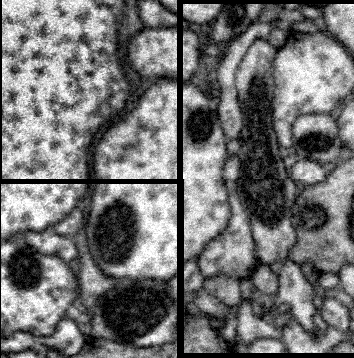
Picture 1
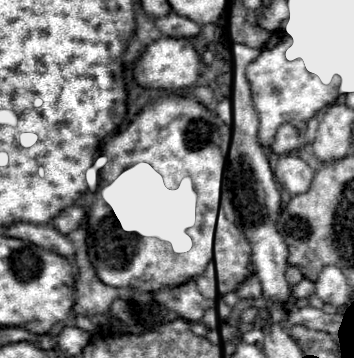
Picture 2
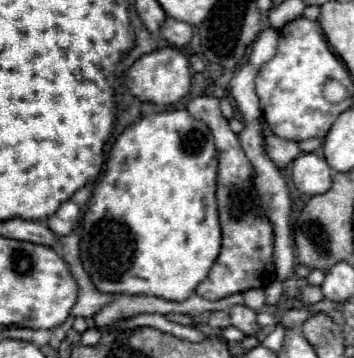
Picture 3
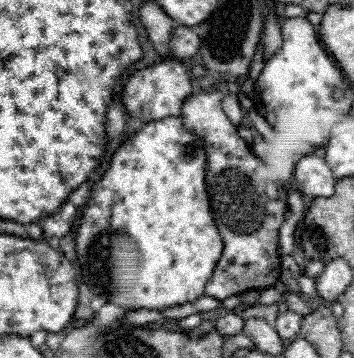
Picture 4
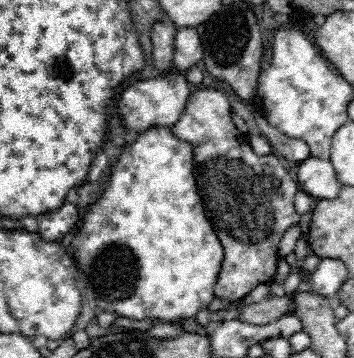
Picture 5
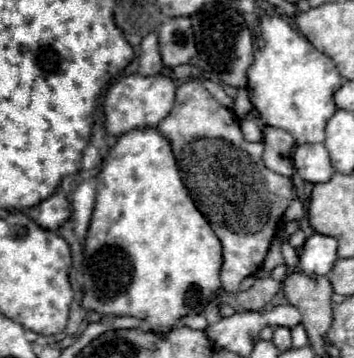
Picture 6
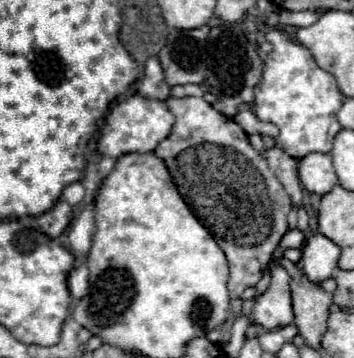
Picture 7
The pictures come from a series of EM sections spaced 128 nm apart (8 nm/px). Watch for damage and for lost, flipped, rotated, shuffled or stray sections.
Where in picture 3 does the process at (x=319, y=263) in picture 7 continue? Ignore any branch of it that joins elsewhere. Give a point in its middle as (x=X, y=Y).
(x=341, y=283)

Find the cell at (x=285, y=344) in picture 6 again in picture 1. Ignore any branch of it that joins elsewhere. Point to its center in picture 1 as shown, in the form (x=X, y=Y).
(x=222, y=287)

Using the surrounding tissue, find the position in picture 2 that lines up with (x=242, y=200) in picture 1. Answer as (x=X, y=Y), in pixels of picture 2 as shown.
(x=226, y=207)

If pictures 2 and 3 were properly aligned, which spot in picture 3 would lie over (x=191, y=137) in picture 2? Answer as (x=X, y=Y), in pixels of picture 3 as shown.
(x=187, y=135)

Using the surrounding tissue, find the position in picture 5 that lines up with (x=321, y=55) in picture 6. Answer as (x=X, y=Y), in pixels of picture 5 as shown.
(x=333, y=72)

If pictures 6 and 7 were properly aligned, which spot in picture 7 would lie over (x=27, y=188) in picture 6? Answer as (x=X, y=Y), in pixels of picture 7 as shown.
(x=30, y=199)

